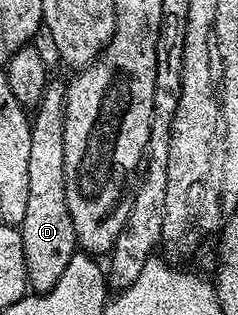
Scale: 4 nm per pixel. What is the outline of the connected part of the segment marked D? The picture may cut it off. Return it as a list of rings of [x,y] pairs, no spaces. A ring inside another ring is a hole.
[[[50,79],[31,116],[31,158],[27,165],[27,214],[19,225],[23,254],[27,262],[29,288],[34,293],[50,292],[63,278],[67,262],[79,251],[71,210],[67,210],[67,190],[63,174],[63,126],[65,125],[64,83]]]

